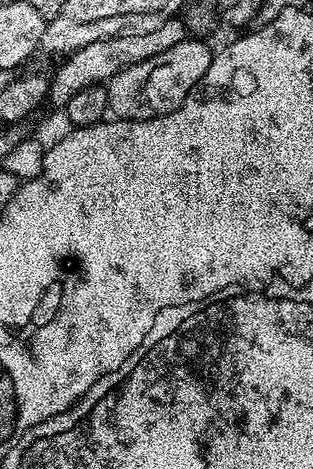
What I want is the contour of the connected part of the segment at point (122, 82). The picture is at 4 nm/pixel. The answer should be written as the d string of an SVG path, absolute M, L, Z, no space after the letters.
M185 38L174 46L172 51L154 54L154 58L146 58L146 62L138 62L134 66L126 66L108 81L108 112L117 120L149 120L155 116L165 116L181 108L184 101L193 95L192 87L203 81L206 70L210 70L213 49L208 49L200 38Z

